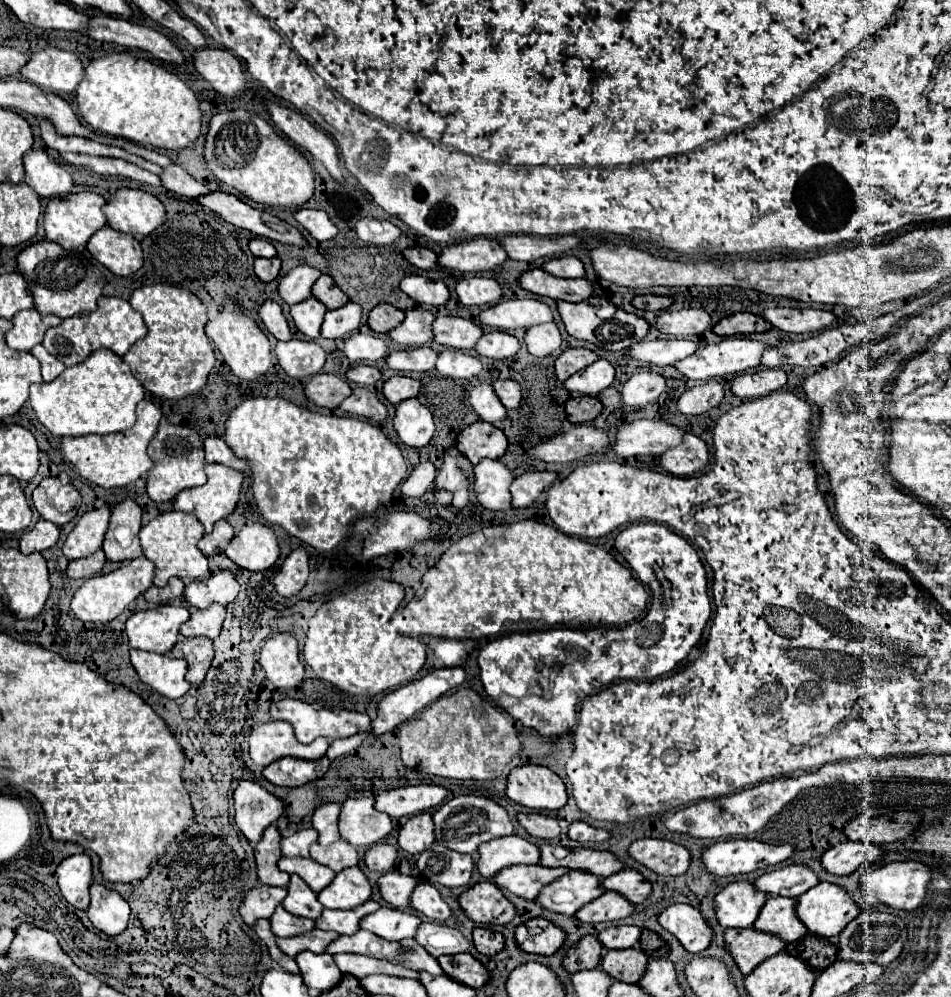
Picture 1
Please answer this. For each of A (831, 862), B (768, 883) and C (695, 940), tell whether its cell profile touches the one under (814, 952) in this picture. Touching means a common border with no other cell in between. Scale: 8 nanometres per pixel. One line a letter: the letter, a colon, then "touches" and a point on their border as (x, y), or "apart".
A: apart
B: apart
C: apart

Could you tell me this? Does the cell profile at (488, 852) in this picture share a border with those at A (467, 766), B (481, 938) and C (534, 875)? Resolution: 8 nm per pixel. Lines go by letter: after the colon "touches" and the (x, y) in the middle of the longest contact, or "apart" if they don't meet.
A: apart
B: apart
C: touches (514, 865)

